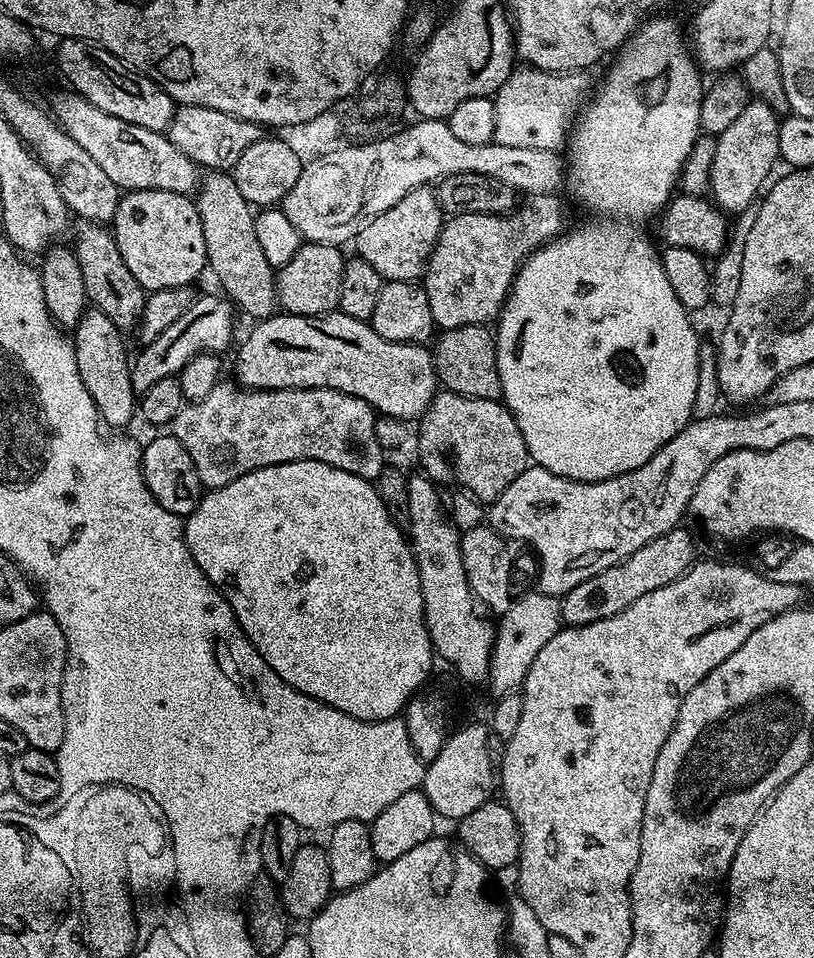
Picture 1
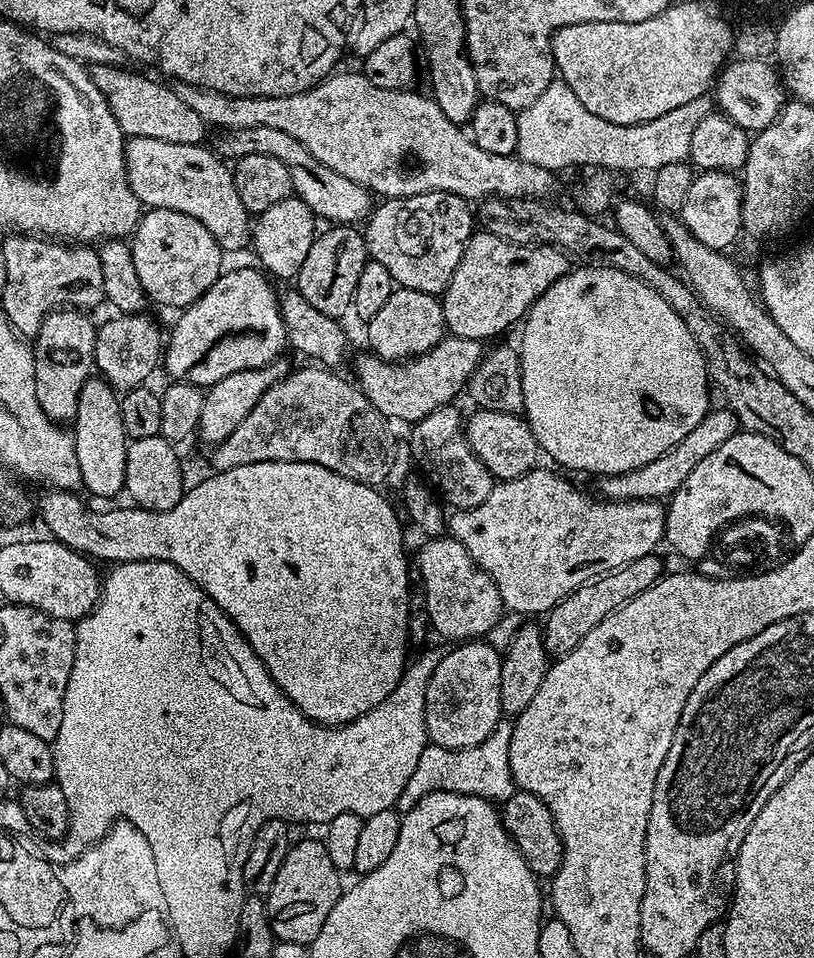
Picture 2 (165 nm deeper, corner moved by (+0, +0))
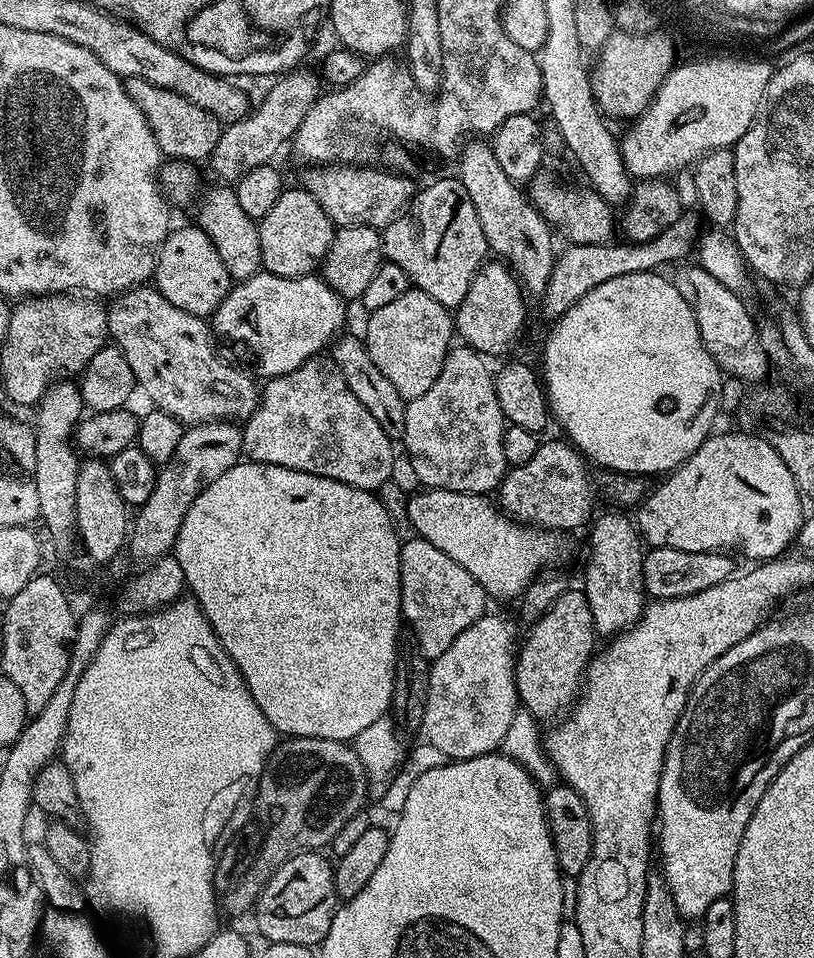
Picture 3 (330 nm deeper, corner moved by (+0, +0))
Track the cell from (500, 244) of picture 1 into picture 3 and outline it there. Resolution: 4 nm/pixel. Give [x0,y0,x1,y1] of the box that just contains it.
[454,262,525,357]

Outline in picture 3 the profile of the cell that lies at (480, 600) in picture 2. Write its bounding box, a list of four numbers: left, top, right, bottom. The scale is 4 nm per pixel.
[400,538,490,662]

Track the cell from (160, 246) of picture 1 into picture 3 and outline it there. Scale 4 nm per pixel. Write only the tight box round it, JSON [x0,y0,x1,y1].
[154,226,233,317]

